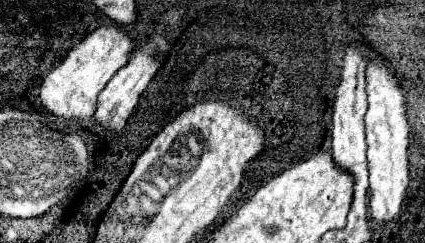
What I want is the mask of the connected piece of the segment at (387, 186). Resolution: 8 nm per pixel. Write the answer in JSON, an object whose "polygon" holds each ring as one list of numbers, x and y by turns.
{"polygon":[[373,59,367,69,367,95,369,109,365,115,367,127,367,159,369,159,369,191,371,191,371,219,373,223,389,223,399,215,405,191,409,185,409,165,407,165,407,145,409,145,409,123,405,113,403,91,395,77,389,73,387,65]]}

